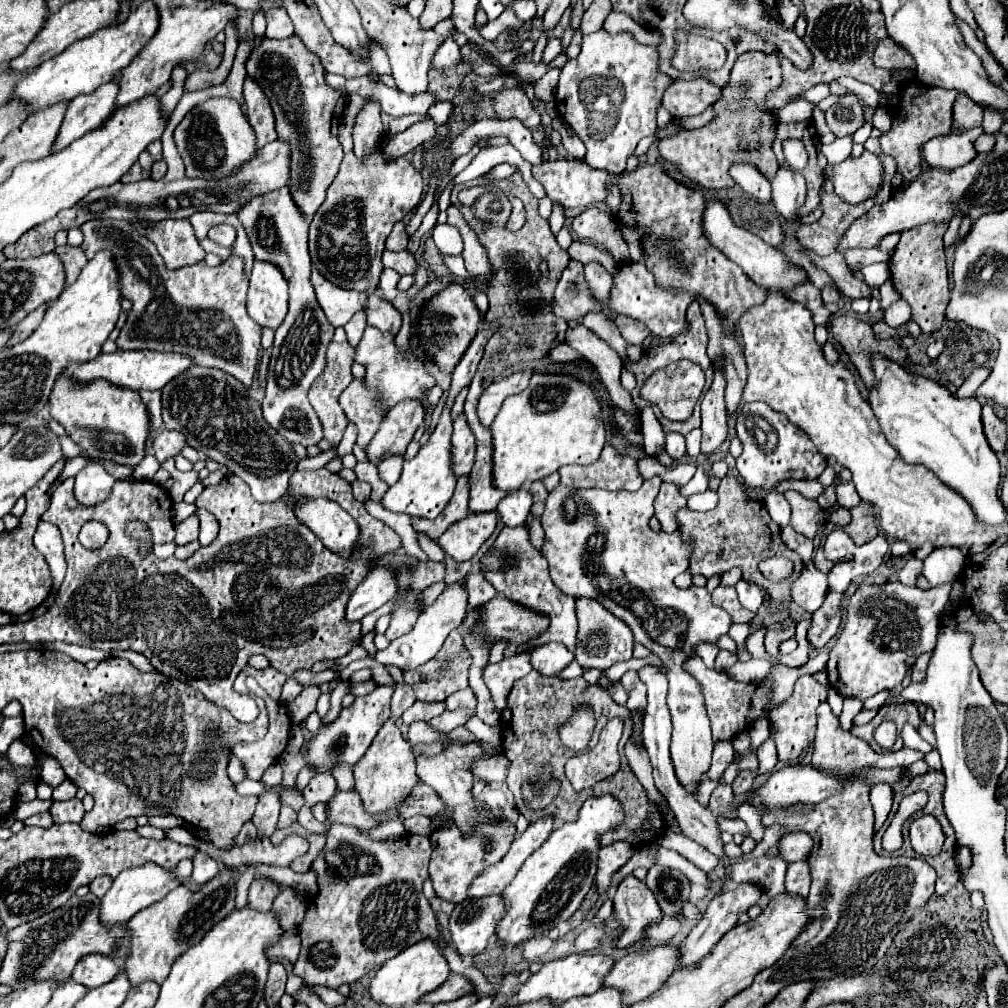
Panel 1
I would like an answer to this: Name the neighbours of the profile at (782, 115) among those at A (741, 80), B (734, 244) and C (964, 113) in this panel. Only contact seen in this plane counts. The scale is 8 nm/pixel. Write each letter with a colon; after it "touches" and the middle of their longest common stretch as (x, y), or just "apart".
A: touches (772, 118)
B: apart
C: apart

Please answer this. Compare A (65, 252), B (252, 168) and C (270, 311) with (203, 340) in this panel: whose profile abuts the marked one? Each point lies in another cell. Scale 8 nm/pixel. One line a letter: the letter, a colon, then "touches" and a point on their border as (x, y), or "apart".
A: touches (84, 252)
B: touches (105, 218)
C: touches (246, 307)

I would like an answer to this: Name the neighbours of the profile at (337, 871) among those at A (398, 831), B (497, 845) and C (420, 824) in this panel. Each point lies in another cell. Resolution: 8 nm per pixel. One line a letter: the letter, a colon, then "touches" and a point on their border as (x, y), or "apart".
A: touches (385, 839)
B: touches (430, 855)
C: touches (417, 835)

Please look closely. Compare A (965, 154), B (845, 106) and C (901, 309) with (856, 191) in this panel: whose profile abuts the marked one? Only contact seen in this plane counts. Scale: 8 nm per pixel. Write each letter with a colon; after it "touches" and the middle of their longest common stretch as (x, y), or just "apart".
A: apart
B: apart
C: apart

